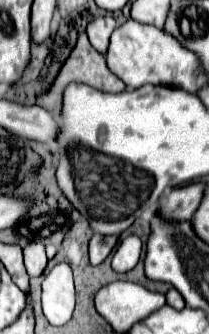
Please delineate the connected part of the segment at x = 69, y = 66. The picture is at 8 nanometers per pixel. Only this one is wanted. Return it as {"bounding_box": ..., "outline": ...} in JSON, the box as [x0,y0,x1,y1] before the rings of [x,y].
{"bounding_box":[35,32,125,118],"outline":[[[85,32],[79,34],[75,48],[71,50],[69,58],[63,62],[51,88],[37,94],[37,98],[35,98],[37,104],[47,108],[57,118],[61,94],[69,82],[89,84],[101,92],[123,92],[125,90],[125,84],[117,76],[113,76],[111,70],[107,68],[105,56],[97,54],[97,50],[93,50],[93,46],[89,46]]]}

